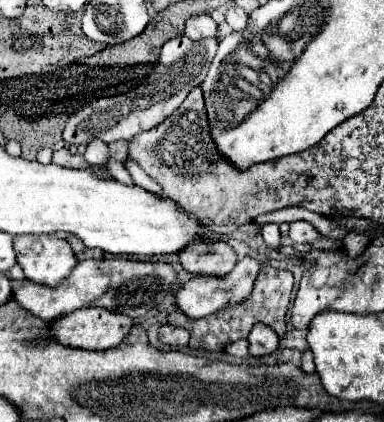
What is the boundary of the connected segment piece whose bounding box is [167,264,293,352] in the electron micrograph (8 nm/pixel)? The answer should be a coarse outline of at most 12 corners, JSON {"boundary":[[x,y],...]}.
{"boundary":[[263,264],[249,298],[205,318],[167,324],[189,348],[219,352],[257,322],[285,336],[293,274]]}

